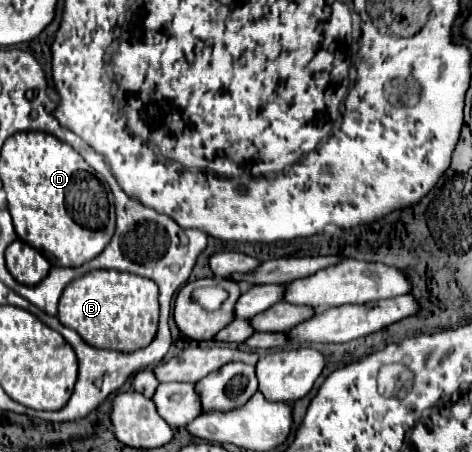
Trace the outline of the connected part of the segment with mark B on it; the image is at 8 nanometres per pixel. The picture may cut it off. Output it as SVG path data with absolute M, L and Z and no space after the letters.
M92 270L66 286L58 304L58 318L90 346L128 354L146 348L156 336L158 308L158 286L152 280L116 270Z

